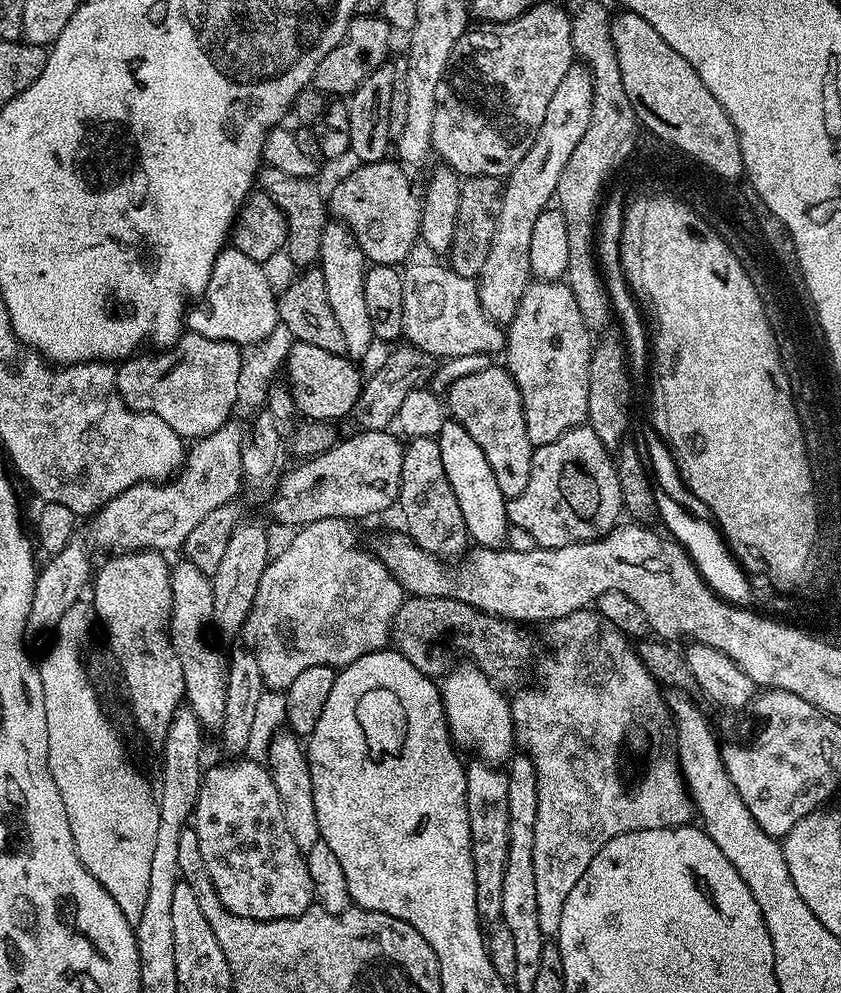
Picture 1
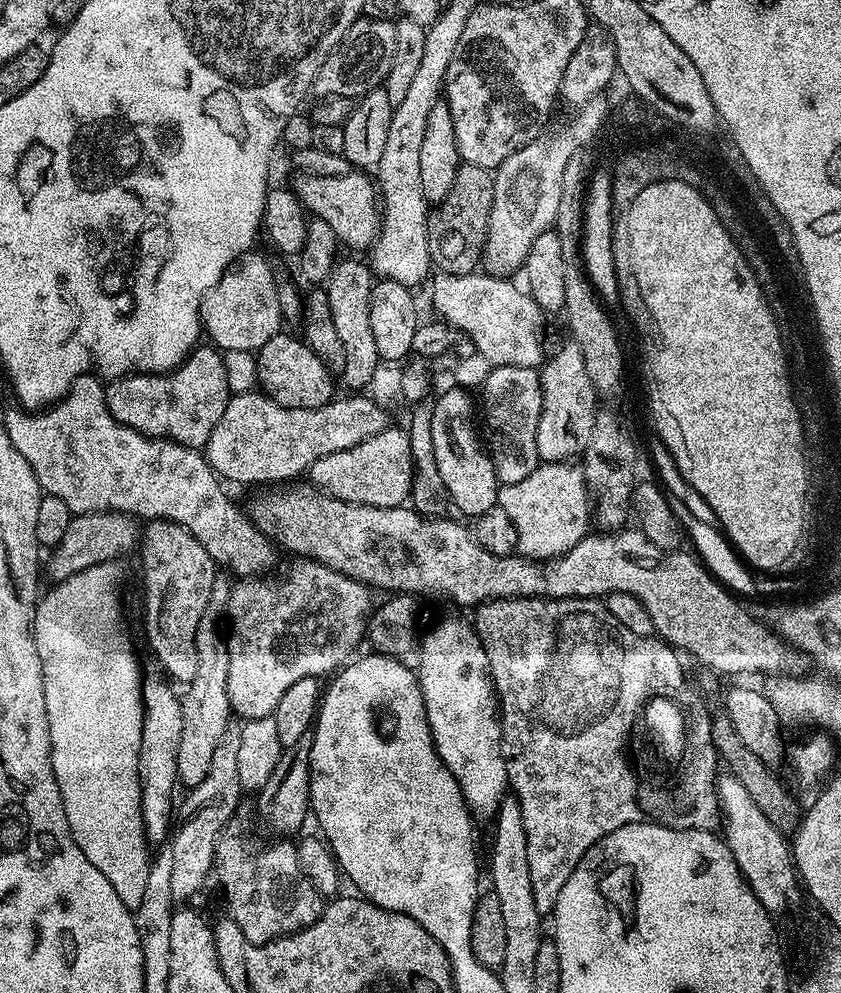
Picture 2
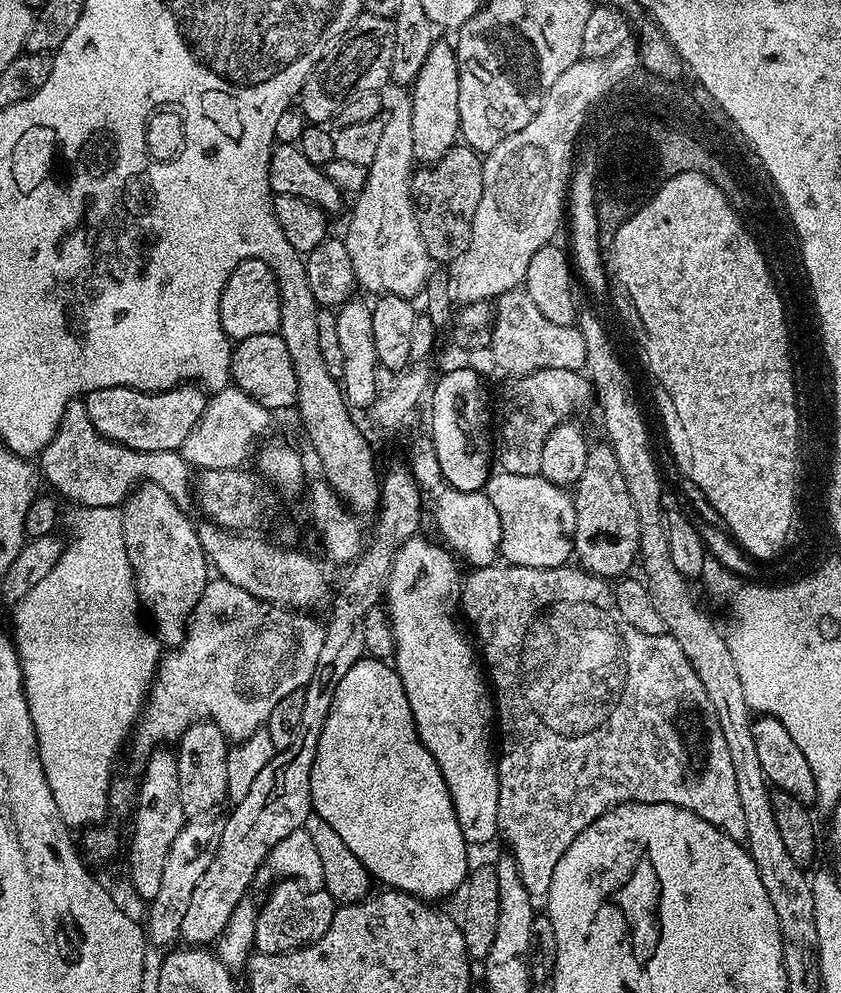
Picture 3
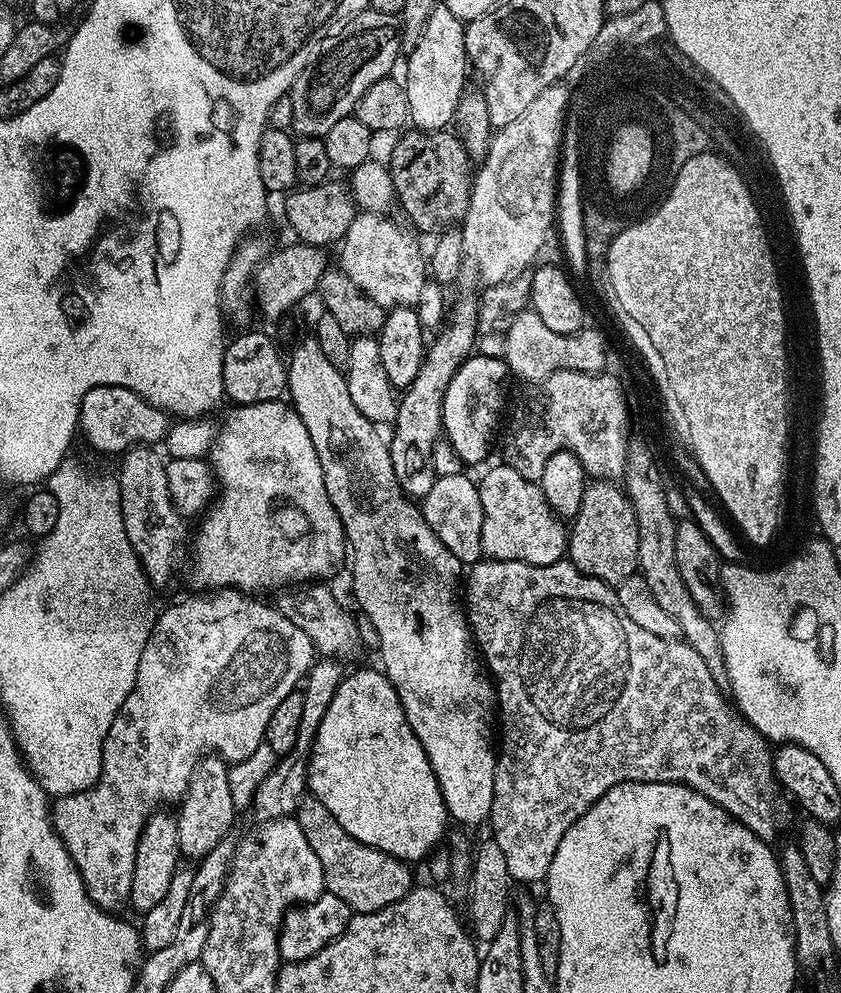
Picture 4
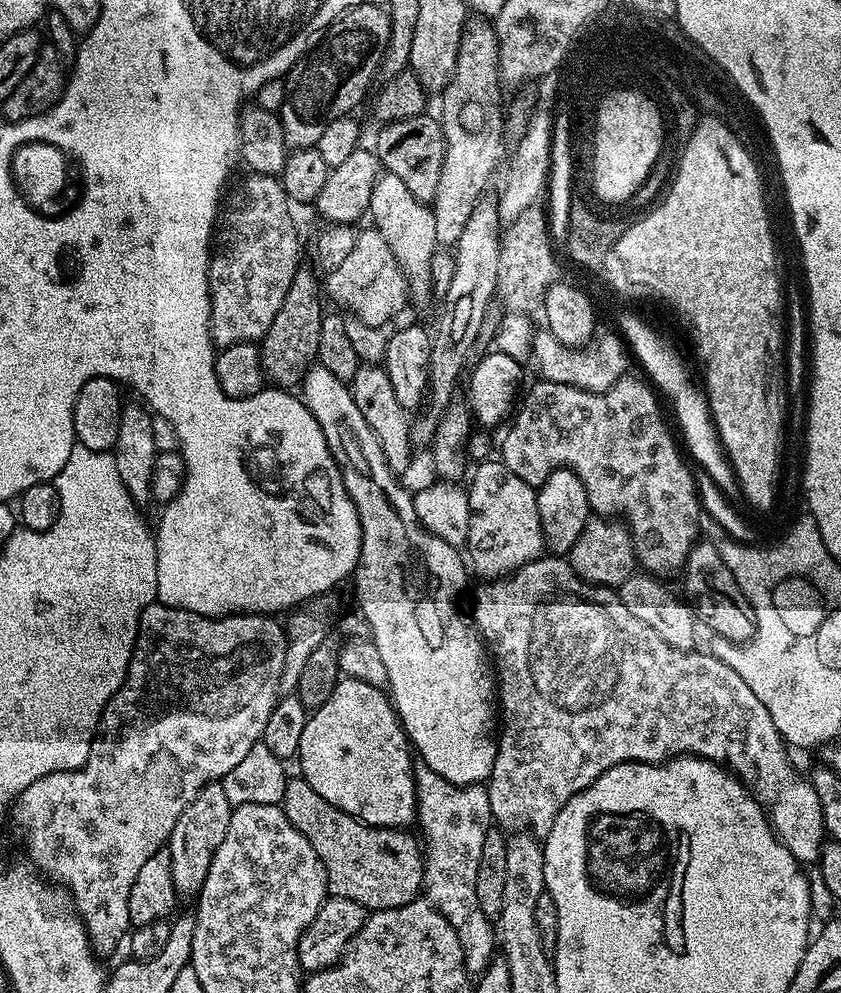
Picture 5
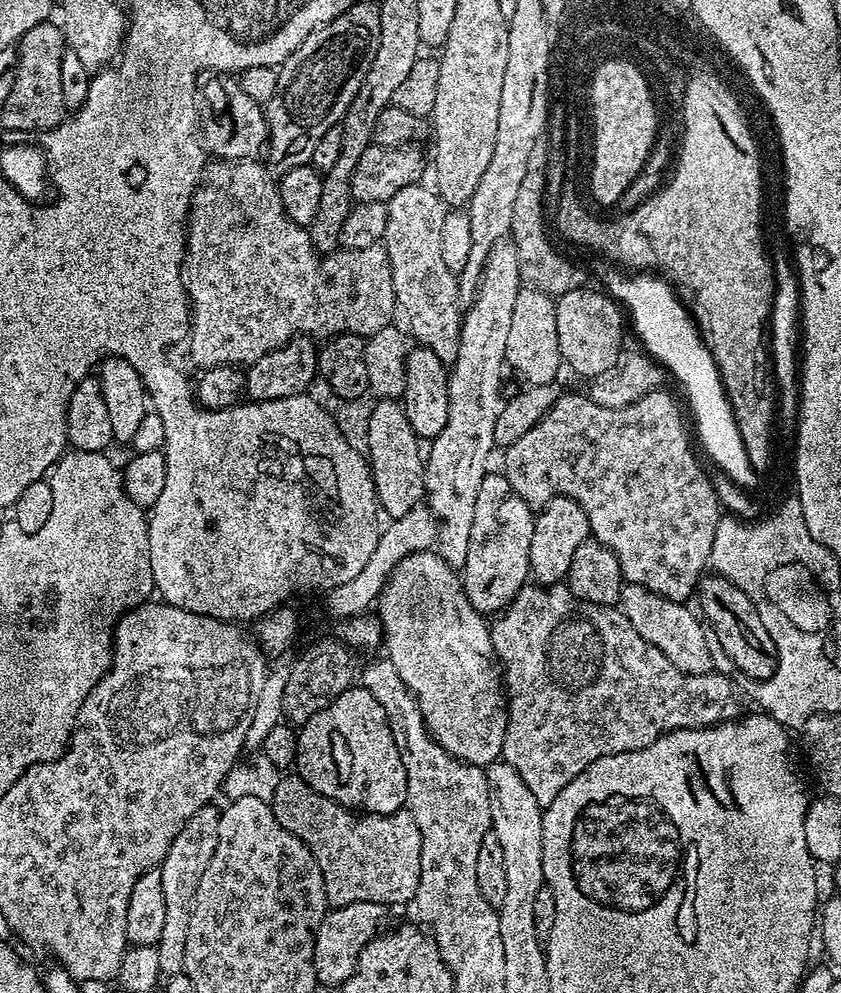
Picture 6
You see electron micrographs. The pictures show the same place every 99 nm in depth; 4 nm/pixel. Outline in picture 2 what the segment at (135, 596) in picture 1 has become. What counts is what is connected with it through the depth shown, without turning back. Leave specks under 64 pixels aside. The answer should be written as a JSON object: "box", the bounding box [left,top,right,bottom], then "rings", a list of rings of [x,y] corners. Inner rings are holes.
{"box":[138,676,182,846],"rings":[[[152,676],[149,680],[147,677],[143,681],[144,721],[142,722],[142,746],[138,750],[138,778],[140,779],[140,805],[142,806],[144,837],[152,846],[163,845],[174,828],[172,791],[178,788],[176,779],[178,738],[182,734],[181,697],[178,692],[176,694],[177,689],[167,679],[164,680]]]}

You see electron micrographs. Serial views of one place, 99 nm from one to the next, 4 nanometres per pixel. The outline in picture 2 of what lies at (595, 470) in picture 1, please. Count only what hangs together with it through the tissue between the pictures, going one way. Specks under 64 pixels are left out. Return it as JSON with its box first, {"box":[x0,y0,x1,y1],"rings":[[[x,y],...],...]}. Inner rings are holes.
{"box":[498,462,594,560],"rings":[[[541,462],[522,482],[500,484],[498,506],[510,514],[510,522],[518,530],[516,552],[529,560],[566,555],[589,535],[588,519],[594,516],[594,500],[576,462]]]}

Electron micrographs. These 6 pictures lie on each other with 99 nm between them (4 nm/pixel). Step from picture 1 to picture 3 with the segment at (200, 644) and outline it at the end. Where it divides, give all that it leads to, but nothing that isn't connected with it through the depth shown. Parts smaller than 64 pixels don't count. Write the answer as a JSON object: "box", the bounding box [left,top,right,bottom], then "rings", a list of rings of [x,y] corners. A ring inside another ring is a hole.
{"box":[122,482,210,646],"rings":[[[147,482],[133,487],[122,505],[122,534],[126,538],[126,554],[130,558],[132,572],[136,576],[136,592],[150,617],[151,627],[164,646],[175,646],[184,641],[184,629],[187,628],[188,621],[196,610],[196,603],[200,601],[210,579],[208,557],[204,555],[198,542],[196,524],[188,514],[185,509],[177,506],[174,498],[166,494],[166,490],[162,490],[162,486]]]}

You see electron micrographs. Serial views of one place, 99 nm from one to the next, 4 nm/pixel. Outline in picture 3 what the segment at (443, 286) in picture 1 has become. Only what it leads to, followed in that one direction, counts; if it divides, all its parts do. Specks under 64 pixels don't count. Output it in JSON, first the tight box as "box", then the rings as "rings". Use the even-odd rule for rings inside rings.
{"box":[491,289,585,377],"rings":[[[523,289],[510,291],[497,297],[494,304],[495,323],[492,325],[491,349],[499,371],[509,372],[509,377],[529,376],[538,370],[574,370],[585,367],[585,339],[576,326],[557,326],[542,318],[538,306],[530,302]]]}

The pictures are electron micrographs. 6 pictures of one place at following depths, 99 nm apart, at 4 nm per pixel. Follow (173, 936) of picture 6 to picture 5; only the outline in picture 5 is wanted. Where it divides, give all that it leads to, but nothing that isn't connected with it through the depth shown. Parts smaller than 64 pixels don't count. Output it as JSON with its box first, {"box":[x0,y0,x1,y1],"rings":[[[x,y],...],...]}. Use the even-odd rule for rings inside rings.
{"box":[166,782,233,898],"rings":[[[220,782],[208,784],[182,810],[182,818],[174,826],[170,838],[166,842],[170,854],[170,874],[177,897],[195,898],[200,895],[202,882],[206,882],[206,874],[210,874],[210,862],[214,862],[214,854],[218,846],[222,846],[222,838],[226,838],[226,830],[230,827],[230,814],[233,806]]]}

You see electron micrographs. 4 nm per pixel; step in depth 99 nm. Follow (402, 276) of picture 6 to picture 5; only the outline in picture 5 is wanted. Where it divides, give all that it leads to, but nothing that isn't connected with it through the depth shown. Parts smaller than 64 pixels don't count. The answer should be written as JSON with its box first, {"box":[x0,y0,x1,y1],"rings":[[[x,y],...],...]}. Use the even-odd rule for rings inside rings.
{"box":[367,174,438,303],"rings":[[[384,174],[376,181],[370,194],[367,215],[372,216],[371,223],[376,231],[382,234],[382,238],[386,238],[398,266],[404,272],[411,303],[426,303],[428,295],[432,296],[434,292],[431,282],[431,259],[438,251],[431,207],[416,198],[401,178]]]}

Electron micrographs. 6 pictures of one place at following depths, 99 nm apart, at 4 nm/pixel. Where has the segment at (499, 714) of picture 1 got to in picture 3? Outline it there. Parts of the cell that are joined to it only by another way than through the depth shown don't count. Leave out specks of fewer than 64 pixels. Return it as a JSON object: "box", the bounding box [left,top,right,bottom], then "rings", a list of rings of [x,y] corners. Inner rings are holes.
{"box":[386,534,499,846],"rings":[[[420,534],[410,536],[400,545],[394,554],[388,574],[386,611],[388,621],[392,624],[392,637],[396,643],[394,667],[406,690],[406,702],[410,702],[419,738],[442,770],[447,789],[450,790],[451,801],[454,802],[462,836],[470,846],[476,846],[476,844],[486,844],[499,835],[494,696],[490,691],[489,681],[482,671],[481,661],[474,651],[473,641],[469,637],[468,641],[460,629],[458,609],[462,572],[456,569],[457,561],[449,551],[439,543],[436,545],[423,540],[422,536]]]}

